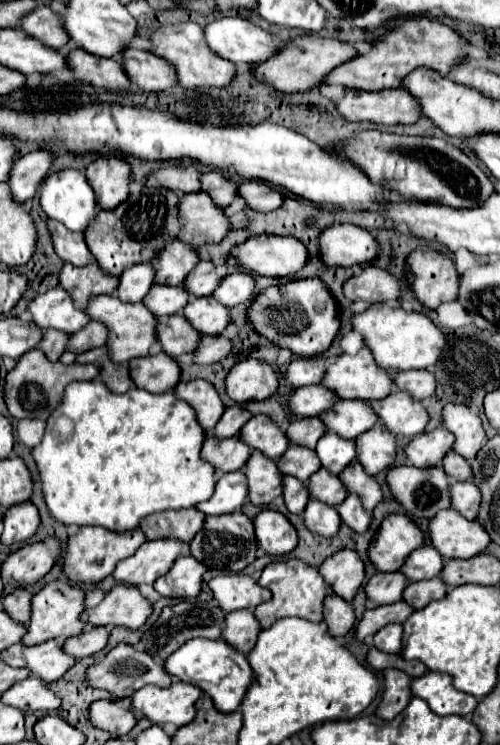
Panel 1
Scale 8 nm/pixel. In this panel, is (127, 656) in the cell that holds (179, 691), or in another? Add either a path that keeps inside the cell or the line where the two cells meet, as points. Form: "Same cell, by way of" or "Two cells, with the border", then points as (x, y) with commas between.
Two cells, with the border (128, 701), (134, 692), (137, 692), (144, 686), (154, 685), (160, 688), (167, 688), (170, 684), (173, 684), (174, 680)

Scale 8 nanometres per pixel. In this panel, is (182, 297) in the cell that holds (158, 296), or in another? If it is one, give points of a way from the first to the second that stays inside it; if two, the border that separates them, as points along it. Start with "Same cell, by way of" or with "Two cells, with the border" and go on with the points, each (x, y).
Same cell, by way of (170, 295)

